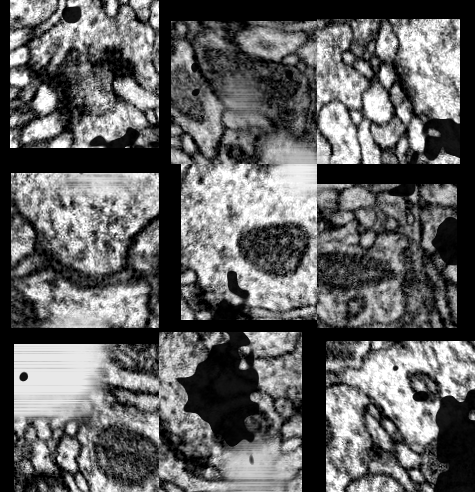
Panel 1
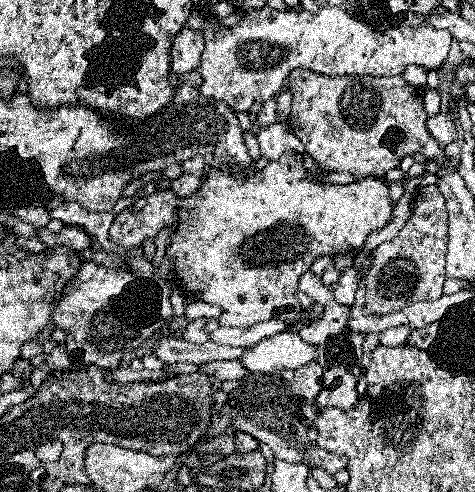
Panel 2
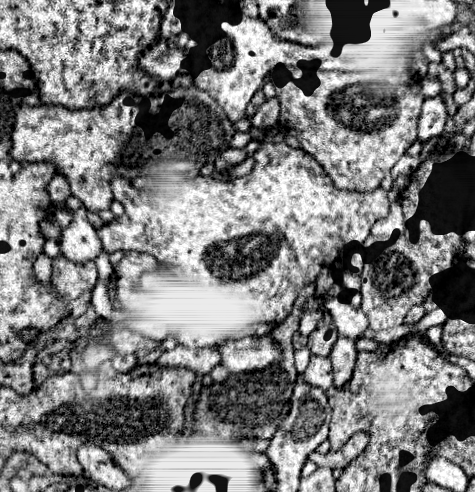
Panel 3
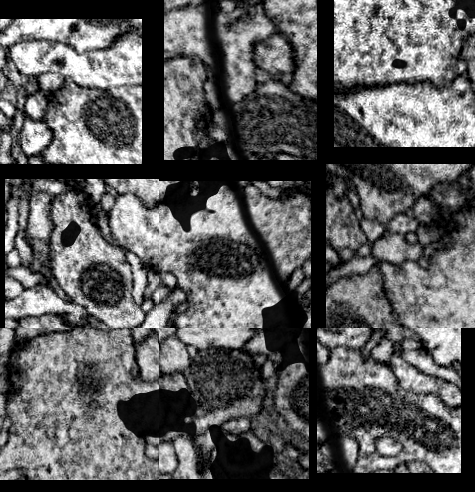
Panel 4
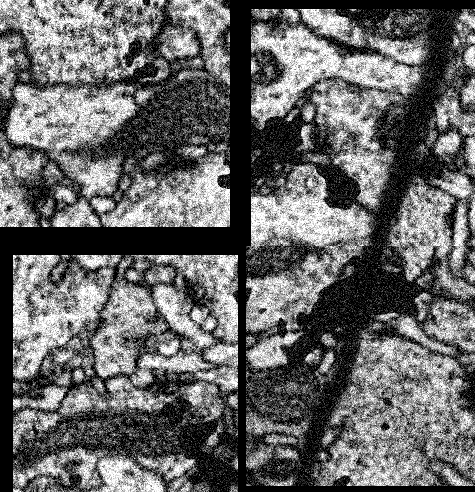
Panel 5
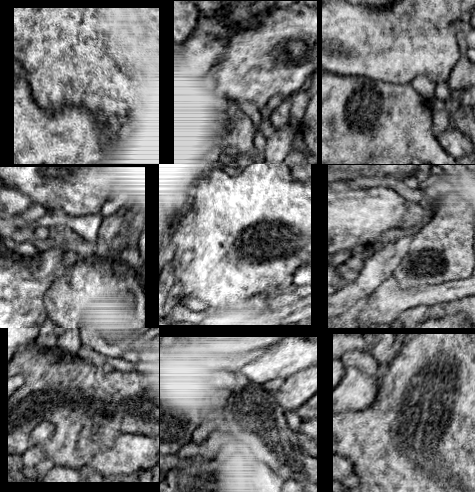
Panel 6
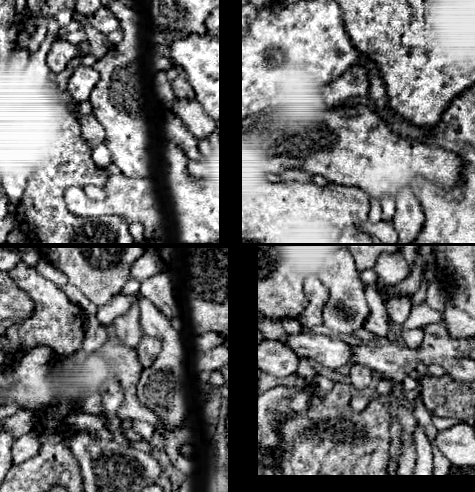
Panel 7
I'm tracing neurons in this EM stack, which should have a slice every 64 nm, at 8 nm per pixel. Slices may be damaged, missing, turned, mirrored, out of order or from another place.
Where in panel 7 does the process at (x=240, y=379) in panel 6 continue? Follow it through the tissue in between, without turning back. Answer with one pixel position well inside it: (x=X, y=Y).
(x=272, y=358)

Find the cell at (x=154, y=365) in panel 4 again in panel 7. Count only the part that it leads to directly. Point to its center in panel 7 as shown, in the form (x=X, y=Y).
(x=127, y=328)

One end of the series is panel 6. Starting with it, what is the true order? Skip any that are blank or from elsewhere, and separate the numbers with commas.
6, 2, 4, 5, 3, 1, 7

